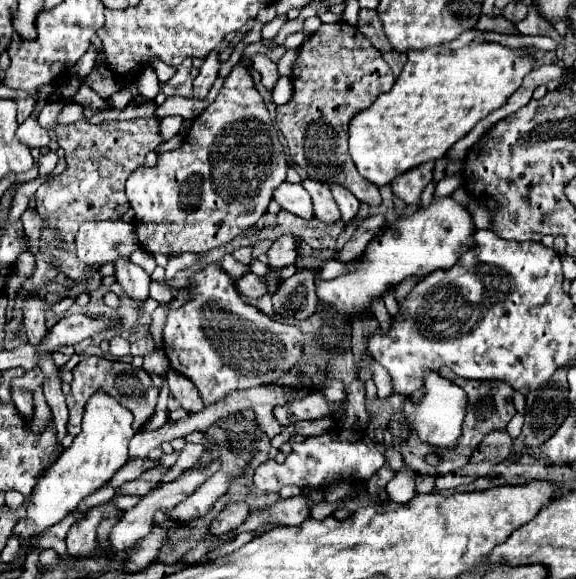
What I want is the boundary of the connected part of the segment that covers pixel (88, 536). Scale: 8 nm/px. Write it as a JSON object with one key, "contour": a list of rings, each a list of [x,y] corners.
{"contour":[[[107,502],[95,508],[89,508],[81,520],[77,520],[67,534],[67,550],[73,558],[93,558],[99,542],[97,542],[97,526],[105,518],[121,518],[123,512],[115,506],[115,502]]]}

